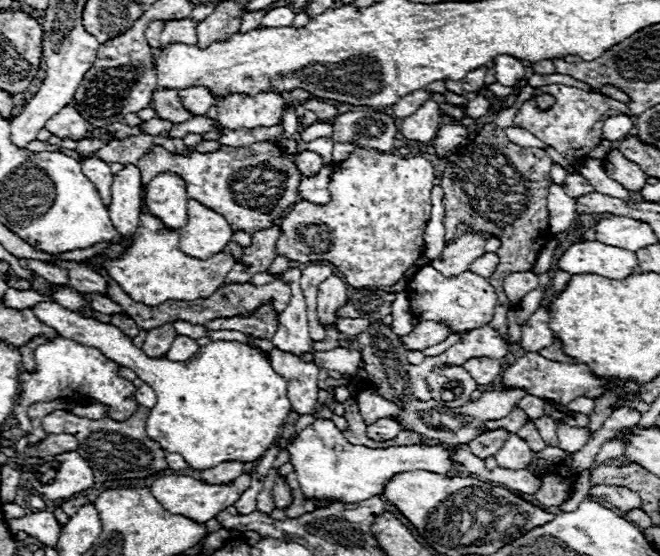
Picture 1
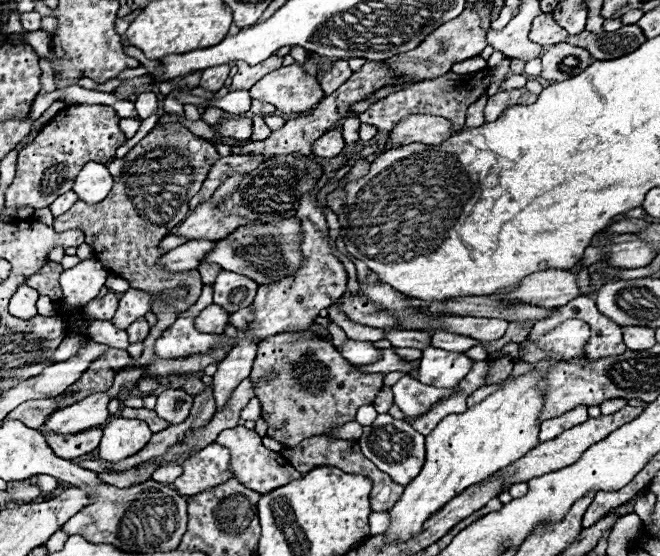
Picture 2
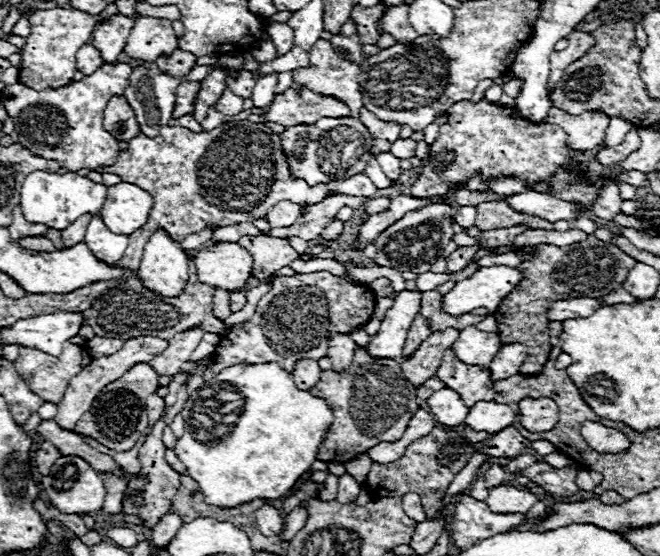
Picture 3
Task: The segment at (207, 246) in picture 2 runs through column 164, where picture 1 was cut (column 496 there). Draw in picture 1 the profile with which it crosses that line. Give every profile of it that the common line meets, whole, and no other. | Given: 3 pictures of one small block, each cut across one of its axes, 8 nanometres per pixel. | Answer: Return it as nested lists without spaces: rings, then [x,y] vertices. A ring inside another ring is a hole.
[[[486,252],[484,256],[480,256],[480,258],[476,258],[476,260],[474,260],[474,264],[470,266],[470,270],[472,270],[472,272],[476,272],[478,276],[488,278],[488,276],[492,276],[492,274],[494,274],[494,270],[496,270],[498,262],[500,262],[500,260],[498,260],[496,252]]]

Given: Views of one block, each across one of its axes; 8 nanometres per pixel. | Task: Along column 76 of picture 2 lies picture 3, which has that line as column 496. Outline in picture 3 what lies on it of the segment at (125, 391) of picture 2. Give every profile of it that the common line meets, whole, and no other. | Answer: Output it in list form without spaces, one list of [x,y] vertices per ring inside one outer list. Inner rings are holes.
[[[494,400],[476,402],[466,416],[468,426],[472,426],[478,432],[486,430],[488,434],[500,432],[500,428],[506,428],[508,424],[512,424],[512,420],[514,420],[512,408],[508,404],[498,404]]]

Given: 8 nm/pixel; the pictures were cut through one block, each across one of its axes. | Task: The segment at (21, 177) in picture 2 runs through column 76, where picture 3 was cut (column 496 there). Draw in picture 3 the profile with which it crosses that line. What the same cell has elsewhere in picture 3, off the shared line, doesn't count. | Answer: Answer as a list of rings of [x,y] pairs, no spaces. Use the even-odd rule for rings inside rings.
[[[486,98],[478,104],[472,100],[456,102],[446,112],[448,120],[440,124],[438,138],[430,144],[432,152],[428,154],[428,162],[422,166],[422,172],[414,182],[416,198],[446,194],[450,192],[448,188],[454,188],[460,180],[472,176],[472,172],[482,172],[484,176],[504,172],[504,176],[524,176],[528,182],[544,180],[544,176],[554,174],[556,180],[552,194],[564,196],[564,200],[580,200],[586,208],[590,208],[598,192],[606,186],[604,182],[588,184],[586,180],[578,180],[574,174],[560,168],[574,160],[566,152],[566,132],[556,124],[532,124],[520,118],[516,108],[498,106]]]

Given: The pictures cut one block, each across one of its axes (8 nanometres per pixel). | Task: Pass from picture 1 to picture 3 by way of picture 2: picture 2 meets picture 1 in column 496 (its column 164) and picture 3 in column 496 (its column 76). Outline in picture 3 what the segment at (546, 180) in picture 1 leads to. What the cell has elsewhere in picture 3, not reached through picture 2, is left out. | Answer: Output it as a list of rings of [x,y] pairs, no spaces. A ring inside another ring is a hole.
[[[506,200],[478,204],[476,210],[478,210],[478,216],[476,216],[474,226],[482,232],[492,230],[492,228],[510,228],[510,226],[516,226],[516,224],[528,224],[530,228],[540,228],[540,230],[552,228],[552,224],[548,220],[516,212],[514,208],[508,206]]]

